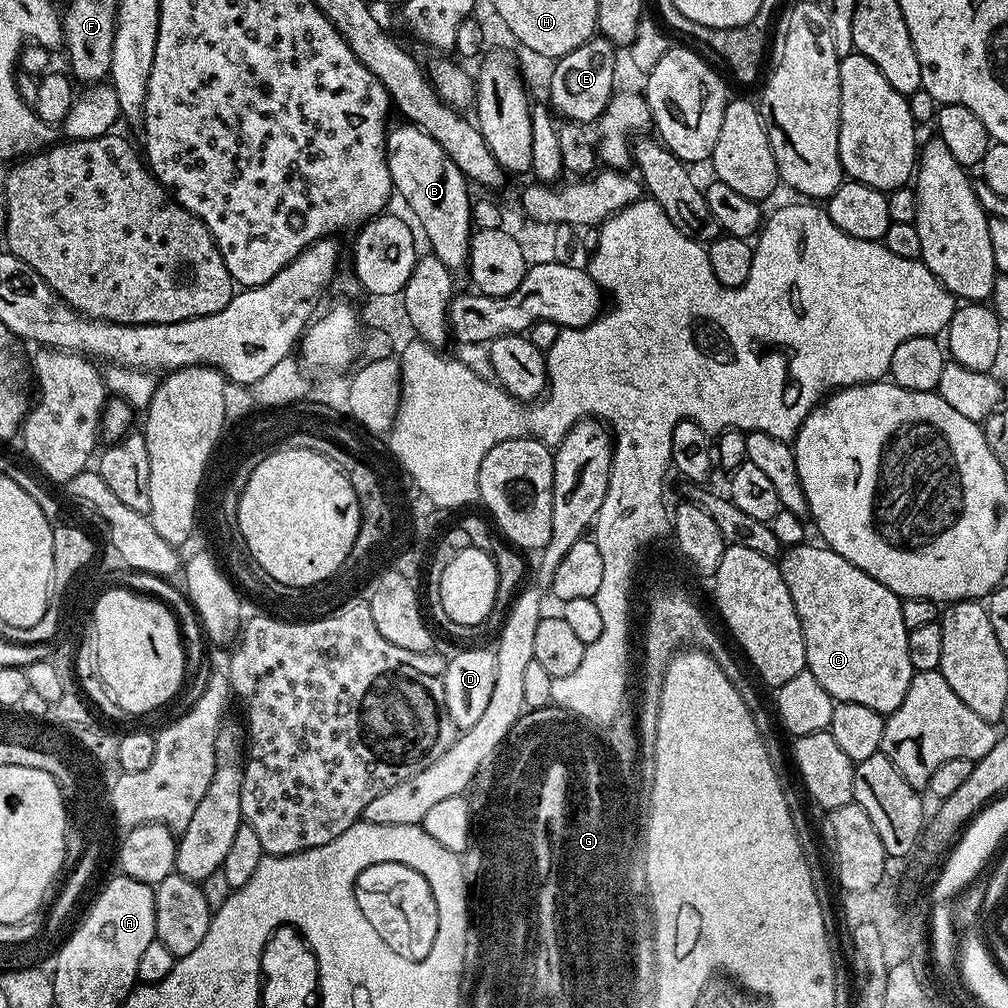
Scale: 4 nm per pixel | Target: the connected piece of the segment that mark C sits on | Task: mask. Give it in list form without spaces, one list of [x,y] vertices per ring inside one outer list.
[[[805,542],[785,547],[778,560],[780,573],[790,590],[802,626],[807,671],[822,682],[833,701],[858,702],[881,714],[898,710],[902,698],[906,698],[906,690],[910,690],[914,675],[910,666],[909,631],[906,622],[902,622],[901,597],[842,558],[833,548],[816,544]]]

